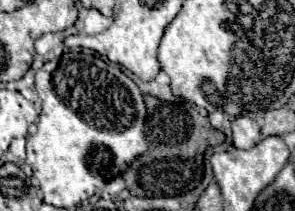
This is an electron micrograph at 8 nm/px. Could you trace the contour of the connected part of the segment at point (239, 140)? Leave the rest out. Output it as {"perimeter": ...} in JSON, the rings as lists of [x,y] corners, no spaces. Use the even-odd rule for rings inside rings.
{"perimeter":[[[238,116],[232,122],[232,136],[234,136],[234,146],[242,148],[242,150],[248,150],[262,140],[262,132],[260,132],[258,122],[248,116]]]}

